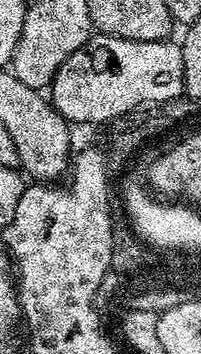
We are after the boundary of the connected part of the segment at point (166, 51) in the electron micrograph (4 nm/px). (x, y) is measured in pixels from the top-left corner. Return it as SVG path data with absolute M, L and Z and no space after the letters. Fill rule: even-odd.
M94 34L54 74L50 85L50 99L52 105L62 114L62 118L69 125L76 124L104 124L107 120L127 117L136 109L143 109L152 104L164 104L175 101L184 91L184 67L182 66L182 47L179 43L172 44L171 39L142 42L141 40L127 40L117 36Z

